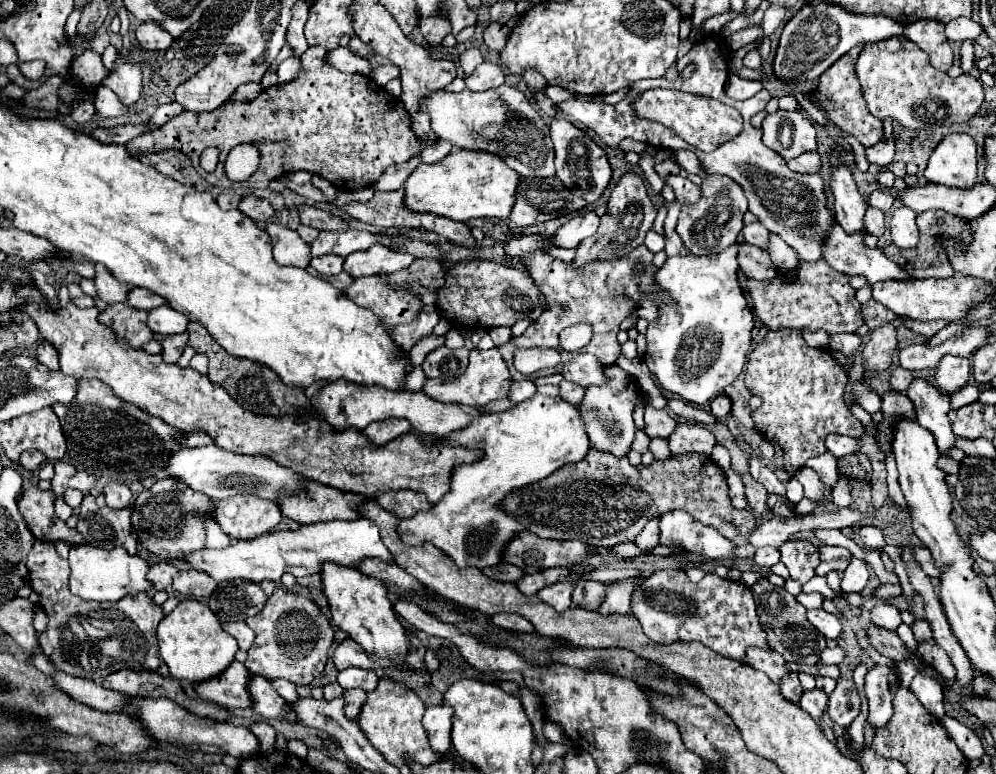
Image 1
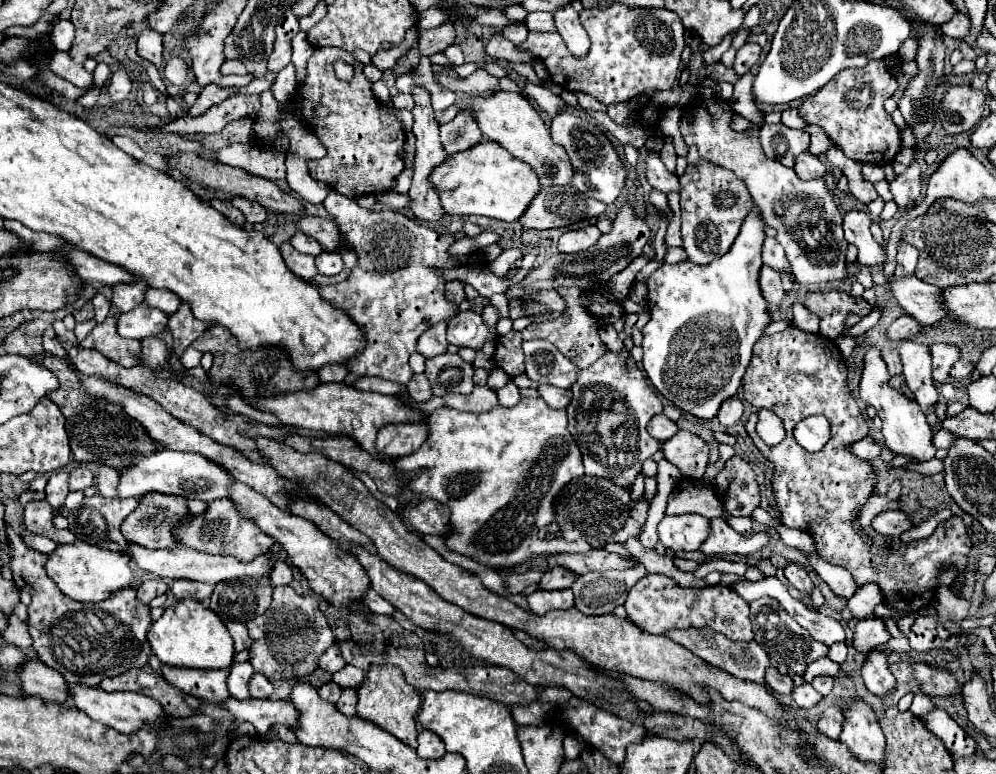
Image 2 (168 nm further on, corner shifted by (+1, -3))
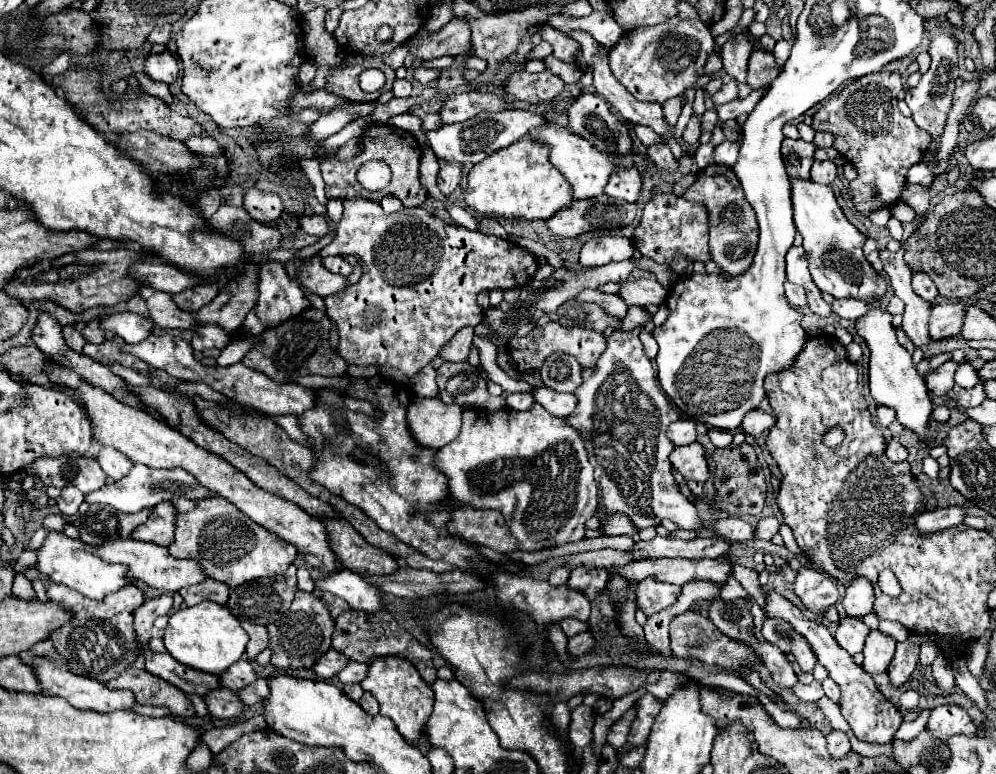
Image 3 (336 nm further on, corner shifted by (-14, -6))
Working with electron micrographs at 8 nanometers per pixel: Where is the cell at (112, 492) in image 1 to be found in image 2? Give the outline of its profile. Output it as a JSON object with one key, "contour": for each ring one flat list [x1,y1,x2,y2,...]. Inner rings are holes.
{"contour":[[103,466,99,470,99,476,97,476,97,490,101,496,105,498,117,498,117,482,119,482,119,472,109,468,109,466]]}

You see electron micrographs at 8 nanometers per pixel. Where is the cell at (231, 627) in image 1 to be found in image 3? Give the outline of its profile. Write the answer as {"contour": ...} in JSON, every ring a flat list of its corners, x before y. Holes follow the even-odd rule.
{"contour":[[244,623,244,629,250,635,246,655,248,659,254,659,262,649,268,647,268,629,264,625,250,625,250,623]]}

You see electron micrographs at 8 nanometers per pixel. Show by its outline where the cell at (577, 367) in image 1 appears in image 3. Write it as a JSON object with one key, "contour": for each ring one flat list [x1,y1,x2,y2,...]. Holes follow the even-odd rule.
{"contour":[[564,353,550,355,540,369,540,377,544,385,560,393,574,393,576,387,582,383,580,373,582,373,582,367,578,365,578,361]]}

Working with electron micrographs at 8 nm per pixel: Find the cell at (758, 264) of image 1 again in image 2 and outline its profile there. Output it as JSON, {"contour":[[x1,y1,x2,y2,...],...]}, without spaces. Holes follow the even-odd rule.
{"contour":[[763,266,763,268,761,268,759,286,761,286,763,298,765,298,767,304,771,304,771,306,777,306,777,304,783,300,783,296,785,296,785,294,783,294,783,288,781,288,779,272,775,272,775,270,769,268,769,266]]}

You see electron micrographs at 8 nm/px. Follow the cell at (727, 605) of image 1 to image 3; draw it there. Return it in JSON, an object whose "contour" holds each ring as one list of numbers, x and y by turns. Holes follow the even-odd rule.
{"contour":[[646,577,636,585,636,603,646,615,654,615,666,607,670,607,680,595,680,587,672,583,656,581,654,577]]}

